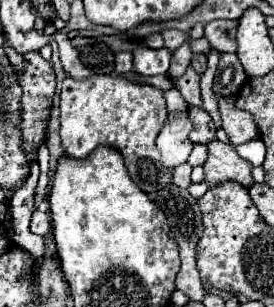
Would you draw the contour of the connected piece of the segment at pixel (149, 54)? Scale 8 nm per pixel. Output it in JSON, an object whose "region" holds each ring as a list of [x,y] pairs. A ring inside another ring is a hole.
{"region":[[[138,47],[134,51],[134,69],[140,75],[160,75],[168,73],[170,67],[170,49],[148,49],[148,47]]]}

